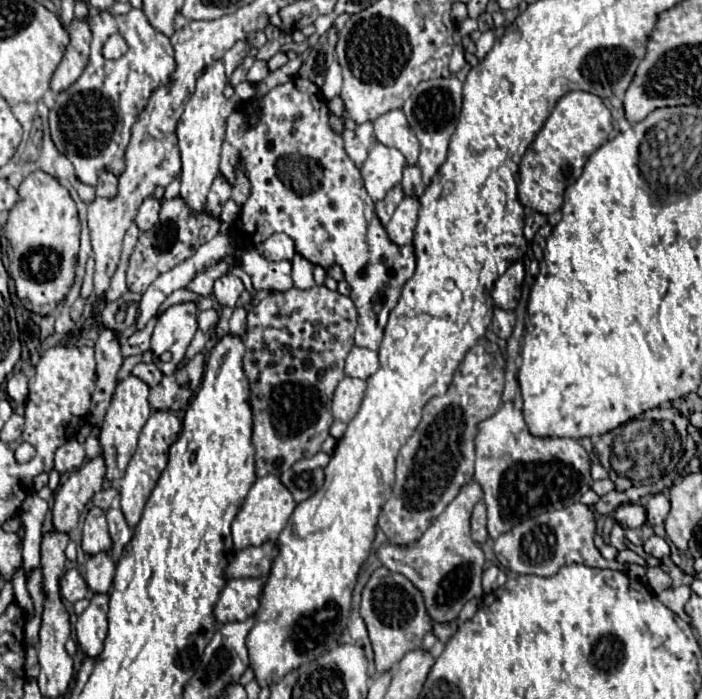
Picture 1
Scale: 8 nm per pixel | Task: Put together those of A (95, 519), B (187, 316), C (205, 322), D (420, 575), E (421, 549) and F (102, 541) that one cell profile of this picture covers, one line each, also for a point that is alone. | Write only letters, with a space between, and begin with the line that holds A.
A F
B
C
D E

